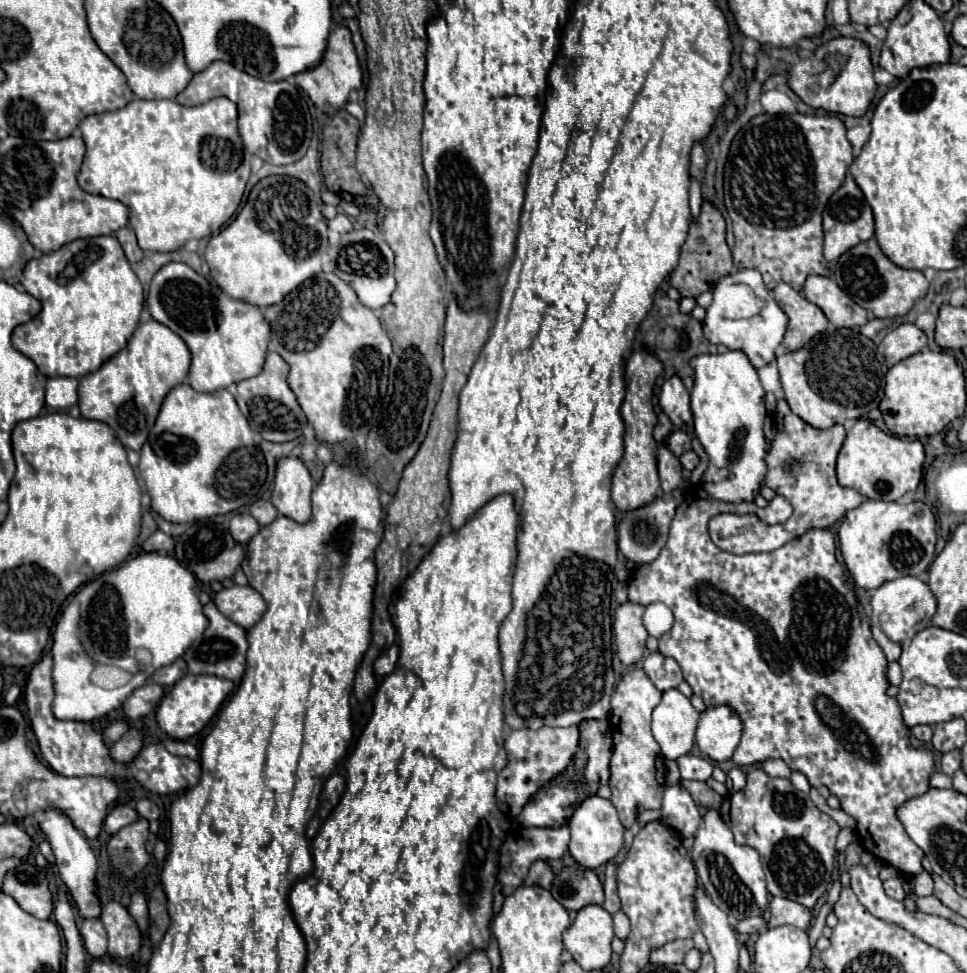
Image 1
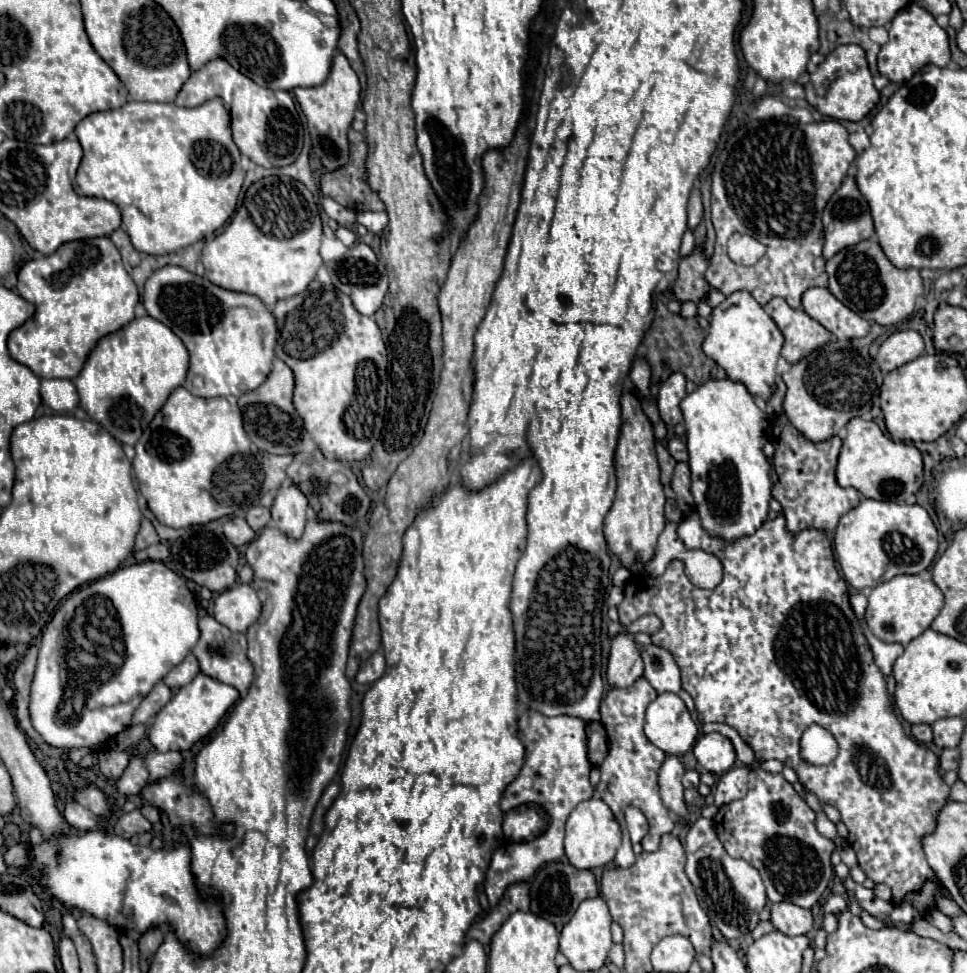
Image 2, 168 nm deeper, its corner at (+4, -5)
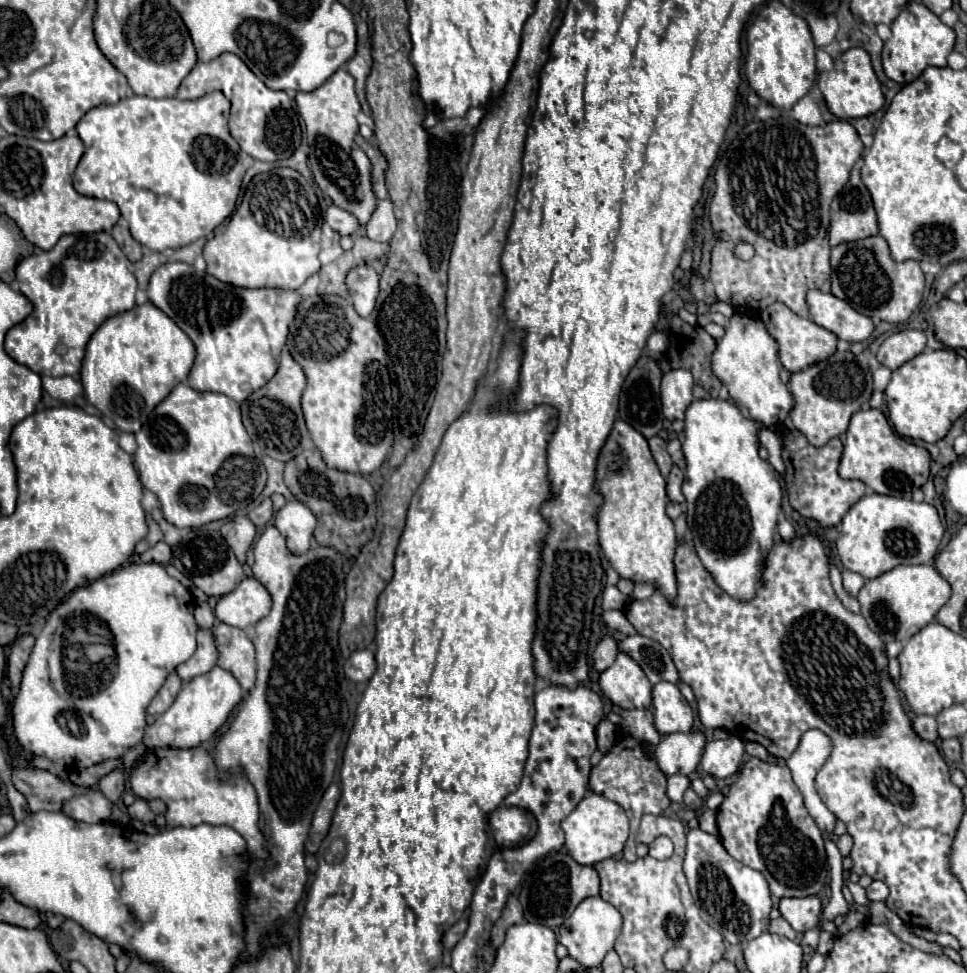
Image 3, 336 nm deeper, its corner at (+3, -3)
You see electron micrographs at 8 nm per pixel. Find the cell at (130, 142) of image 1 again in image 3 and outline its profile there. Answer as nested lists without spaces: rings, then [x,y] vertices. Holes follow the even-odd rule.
[[[210,92],[198,100],[130,96],[112,106],[88,110],[76,126],[86,152],[72,176],[74,188],[82,196],[116,202],[122,218],[130,224],[134,240],[156,252],[188,246],[198,238],[212,234],[214,228],[234,212],[246,172],[240,158],[240,146],[228,132],[222,104],[230,104],[226,96],[222,92]]]

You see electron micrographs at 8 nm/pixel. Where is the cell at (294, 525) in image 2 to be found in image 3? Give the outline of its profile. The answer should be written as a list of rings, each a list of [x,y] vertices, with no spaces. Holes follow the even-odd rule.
[[[290,500],[276,512],[274,526],[286,538],[286,548],[294,554],[302,554],[312,546],[316,516],[302,502]]]

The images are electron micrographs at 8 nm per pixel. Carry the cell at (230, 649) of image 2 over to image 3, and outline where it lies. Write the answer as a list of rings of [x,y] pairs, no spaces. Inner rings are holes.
[[[228,624],[214,626],[214,638],[220,652],[218,666],[232,672],[240,686],[248,692],[256,680],[256,654],[252,642],[244,630]]]

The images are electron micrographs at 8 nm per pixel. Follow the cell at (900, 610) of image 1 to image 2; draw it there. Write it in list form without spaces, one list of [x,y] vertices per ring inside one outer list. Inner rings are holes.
[[[895,576],[873,588],[865,620],[869,630],[883,642],[897,642],[907,646],[913,638],[925,632],[943,608],[943,594],[933,580],[921,580],[919,576]]]

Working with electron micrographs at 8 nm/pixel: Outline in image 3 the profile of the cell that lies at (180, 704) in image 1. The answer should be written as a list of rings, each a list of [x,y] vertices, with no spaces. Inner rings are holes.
[[[214,666],[210,672],[192,678],[184,684],[182,692],[176,696],[174,704],[156,718],[152,726],[144,732],[146,748],[194,748],[212,738],[220,726],[228,720],[234,706],[242,700],[242,688],[230,672]]]

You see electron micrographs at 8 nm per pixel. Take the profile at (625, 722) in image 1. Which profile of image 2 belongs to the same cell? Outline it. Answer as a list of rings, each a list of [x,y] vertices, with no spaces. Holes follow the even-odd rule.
[[[641,676],[633,686],[609,690],[609,694],[601,702],[601,722],[607,730],[609,754],[607,754],[605,762],[599,766],[601,782],[597,786],[597,796],[613,810],[613,814],[623,830],[623,844],[619,846],[617,856],[615,856],[615,864],[619,868],[627,868],[635,862],[635,854],[633,854],[629,832],[625,828],[625,818],[623,818],[623,810],[629,804],[635,804],[649,822],[649,832],[641,840],[641,846],[645,852],[657,850],[661,834],[671,832],[675,826],[673,816],[669,814],[669,810],[663,806],[663,802],[659,798],[659,786],[657,786],[657,770],[661,768],[661,762],[665,762],[667,756],[663,750],[655,748],[643,734],[645,710],[655,698],[657,698],[657,692],[653,690],[653,686],[649,686],[647,678]]]

